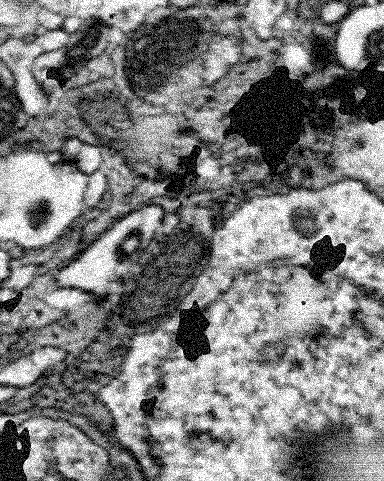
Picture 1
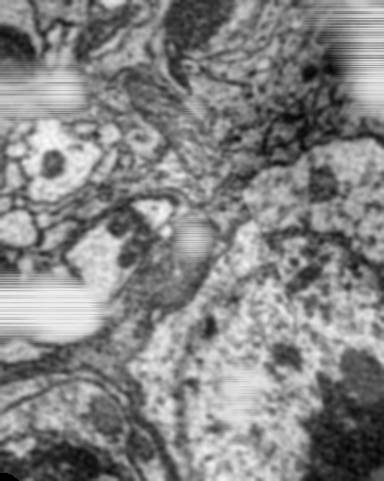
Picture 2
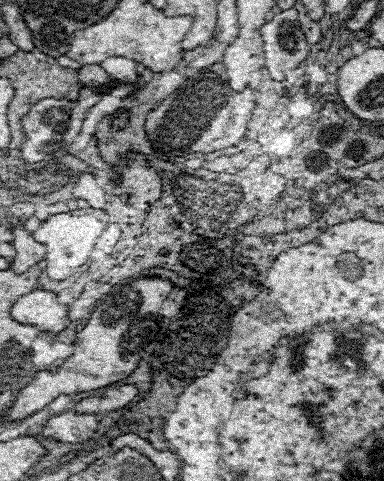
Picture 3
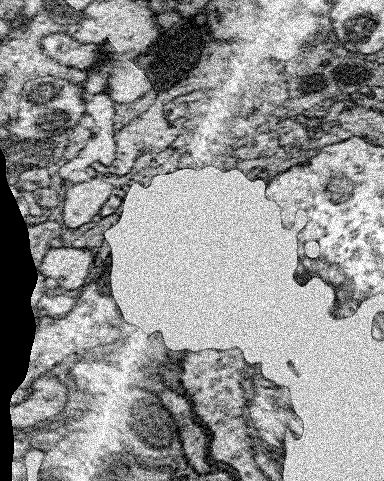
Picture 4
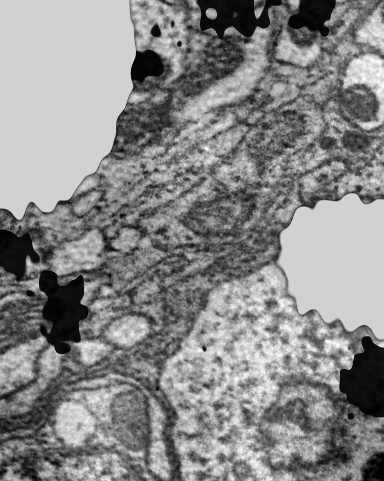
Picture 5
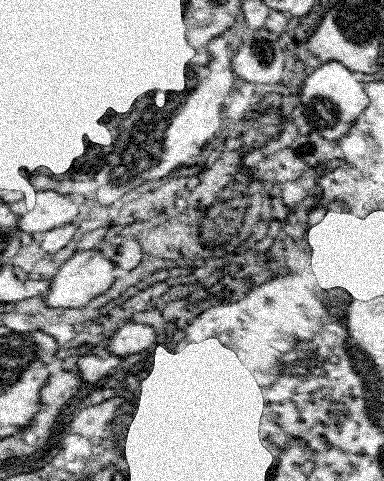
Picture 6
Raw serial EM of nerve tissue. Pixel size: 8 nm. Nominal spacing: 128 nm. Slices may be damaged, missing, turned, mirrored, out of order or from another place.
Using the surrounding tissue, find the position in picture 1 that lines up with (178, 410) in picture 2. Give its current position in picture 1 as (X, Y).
(159, 433)

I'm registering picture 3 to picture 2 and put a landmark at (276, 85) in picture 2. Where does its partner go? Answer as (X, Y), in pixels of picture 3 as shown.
(281, 166)

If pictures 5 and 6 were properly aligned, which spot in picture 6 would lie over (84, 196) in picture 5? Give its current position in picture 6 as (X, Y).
(56, 225)

